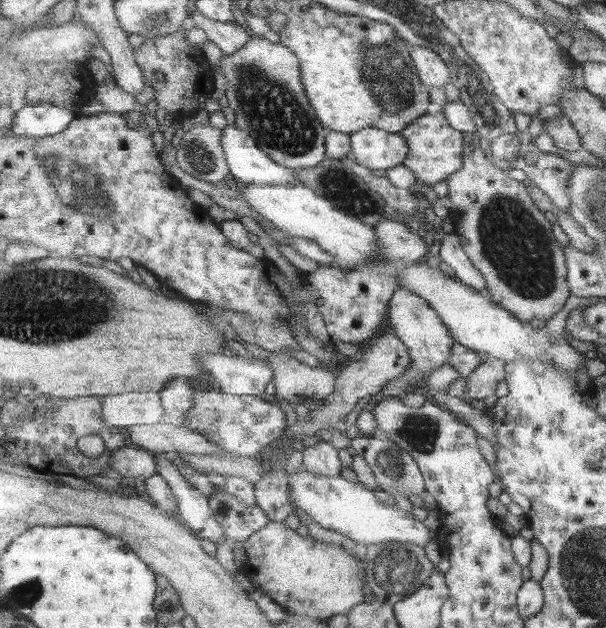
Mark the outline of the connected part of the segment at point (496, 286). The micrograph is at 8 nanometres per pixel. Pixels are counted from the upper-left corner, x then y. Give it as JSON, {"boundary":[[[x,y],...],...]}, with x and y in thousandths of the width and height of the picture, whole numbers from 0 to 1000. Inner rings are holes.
{"boundary":[[[782,225],[782,229],[771,232],[767,268],[761,274],[751,275],[749,280],[744,280],[739,287],[743,298],[741,312],[746,320],[743,346],[752,360],[751,371],[762,379],[762,390],[771,398],[781,419],[800,436],[800,443],[804,443],[804,449],[807,449],[807,470],[810,470],[810,475],[814,475],[817,481],[823,481],[827,487],[833,487],[837,494],[843,494],[850,503],[860,506],[860,510],[870,516],[875,516],[876,511],[883,511],[886,506],[899,508],[906,513],[913,503],[919,503],[922,497],[927,497],[929,492],[936,489],[939,476],[946,473],[944,457],[939,447],[939,412],[932,403],[932,395],[919,384],[919,377],[916,377],[916,368],[913,368],[914,355],[899,346],[899,338],[883,323],[881,314],[875,306],[873,290],[847,285],[847,282],[840,279],[838,264],[827,263],[815,253],[810,253],[807,245],[787,229],[789,228]]]}

